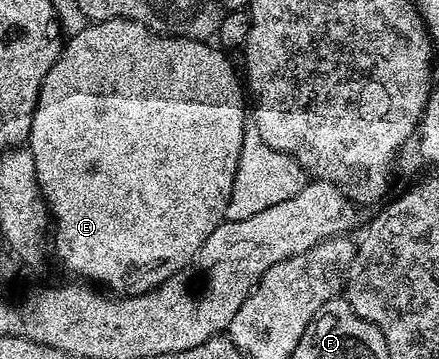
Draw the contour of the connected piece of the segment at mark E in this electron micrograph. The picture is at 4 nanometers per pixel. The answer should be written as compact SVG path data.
M108 19L102 23L90 22L78 35L72 36L64 44L61 55L55 61L55 65L51 65L51 69L47 73L47 77L41 86L41 92L37 98L37 108L33 111L33 120L31 121L31 129L29 130L29 138L27 146L31 157L35 157L35 173L37 174L37 184L41 186L41 196L45 198L45 206L48 214L51 216L51 247L57 250L57 259L70 271L70 276L82 275L82 280L88 281L90 284L98 285L102 283L110 292L116 293L118 296L126 295L142 295L145 291L155 289L163 281L173 277L176 271L182 271L184 267L188 267L189 262L199 253L199 249L203 245L203 241L207 241L207 237L211 237L211 233L215 233L218 225L226 222L225 214L227 213L227 205L233 196L233 186L235 185L235 173L239 165L239 157L243 149L243 137L245 136L245 128L247 126L247 95L243 90L243 79L233 68L233 63L228 59L226 52L220 46L214 45L212 42L200 43L196 37L187 39L179 39L176 35L158 35L150 27L145 27L141 23L136 23L134 19Z

